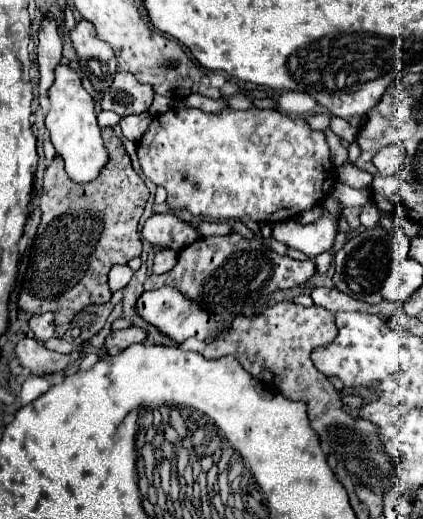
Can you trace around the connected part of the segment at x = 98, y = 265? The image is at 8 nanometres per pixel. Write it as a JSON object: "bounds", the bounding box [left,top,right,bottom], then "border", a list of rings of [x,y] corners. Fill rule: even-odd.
{"bounds":[17,127,149,339],"border":[[[111,127],[103,129],[103,141],[111,153],[111,159],[93,183],[73,183],[67,177],[59,155],[45,171],[41,225],[33,241],[31,261],[17,305],[31,315],[41,315],[47,311],[55,313],[57,339],[65,335],[75,313],[83,307],[93,303],[101,305],[111,299],[107,287],[107,273],[111,267],[127,265],[129,259],[141,257],[137,223],[149,199],[149,189],[133,171],[131,159]]]}

